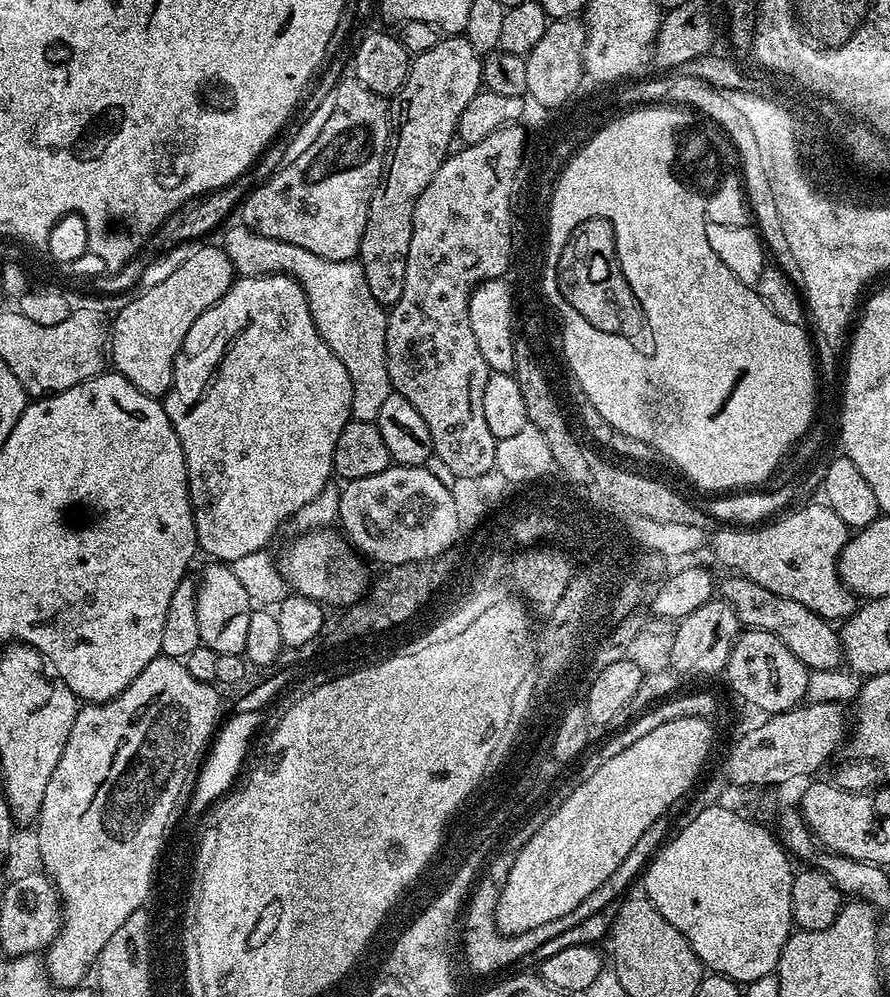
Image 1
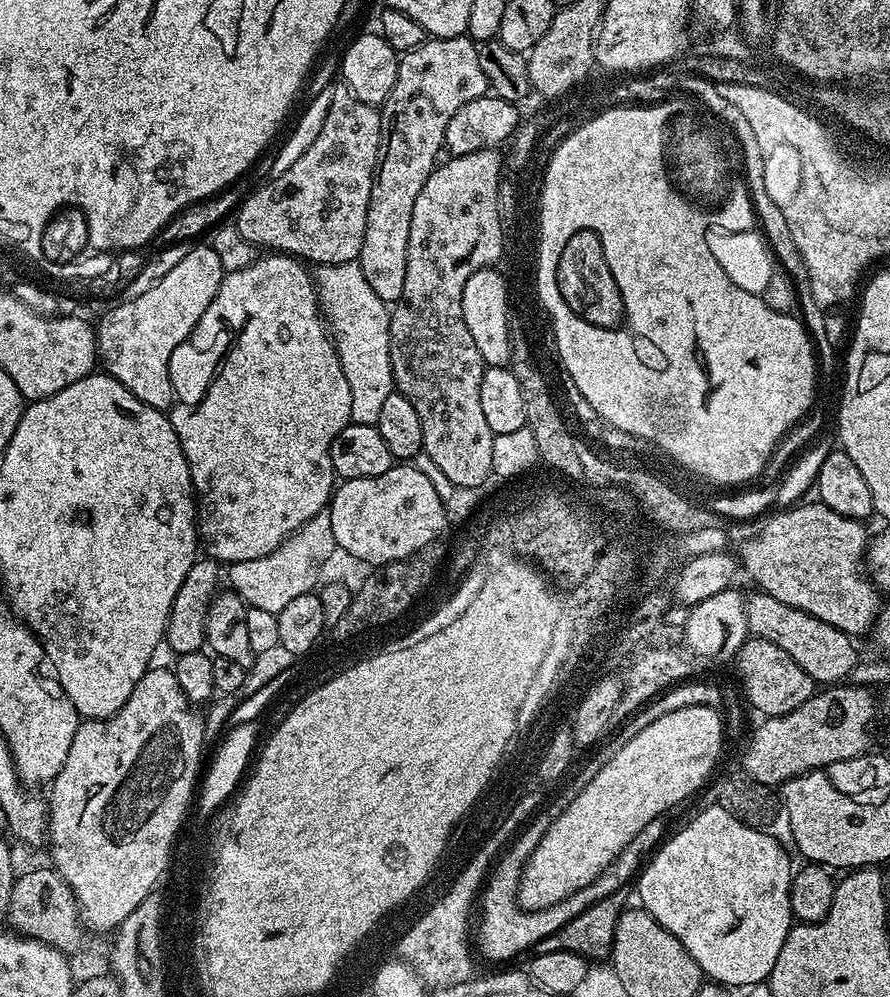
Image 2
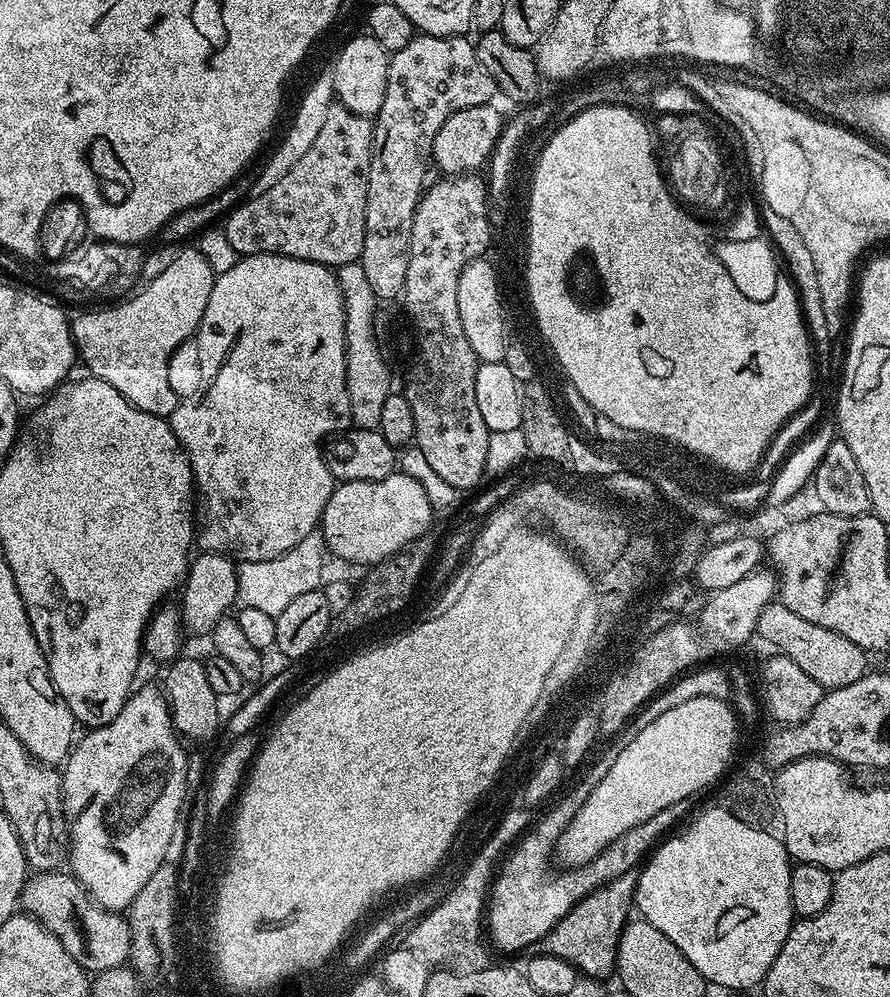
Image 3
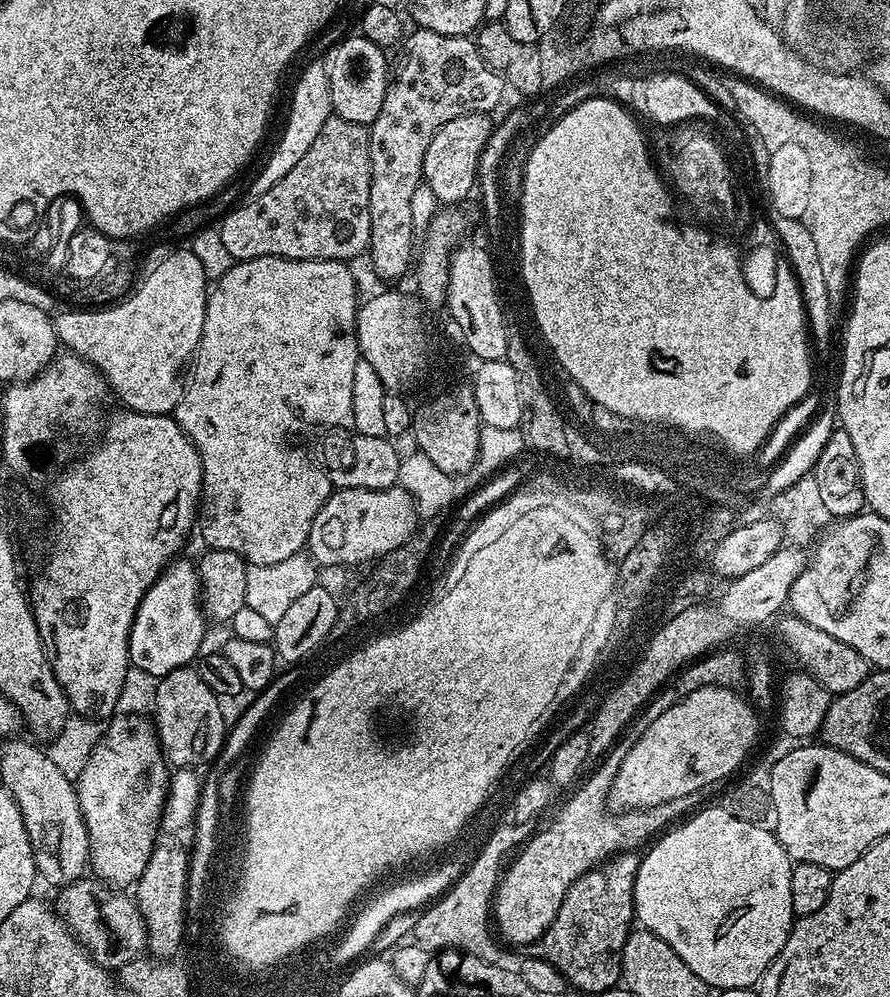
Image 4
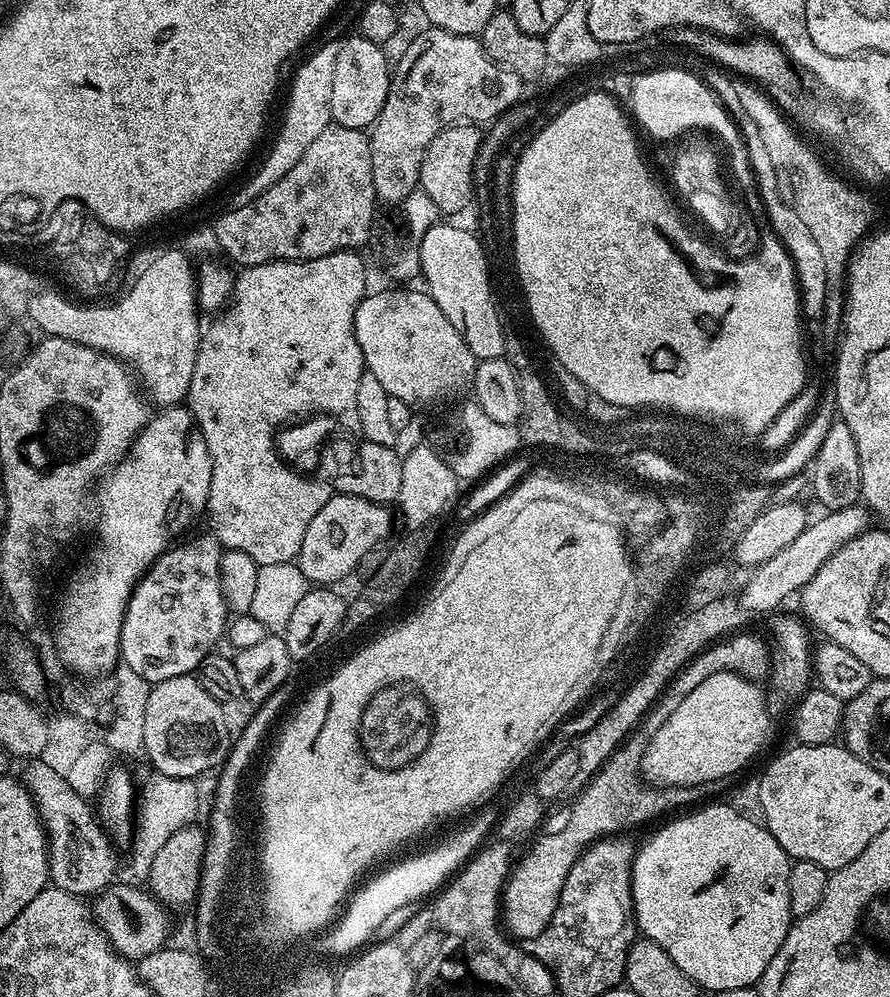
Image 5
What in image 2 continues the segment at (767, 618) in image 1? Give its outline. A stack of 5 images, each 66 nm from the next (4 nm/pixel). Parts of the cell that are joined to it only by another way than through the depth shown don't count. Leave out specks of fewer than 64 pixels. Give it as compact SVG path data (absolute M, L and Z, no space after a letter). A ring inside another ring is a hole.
M756 590L746 600L746 622L749 633L757 640L774 642L774 646L782 646L798 666L820 686L836 686L847 681L858 662L856 656L857 641L847 636L842 630L830 626L830 622L822 622L822 618L814 618L814 614L806 614L806 610L798 610L794 606L786 606L786 602L778 602L770 594Z

